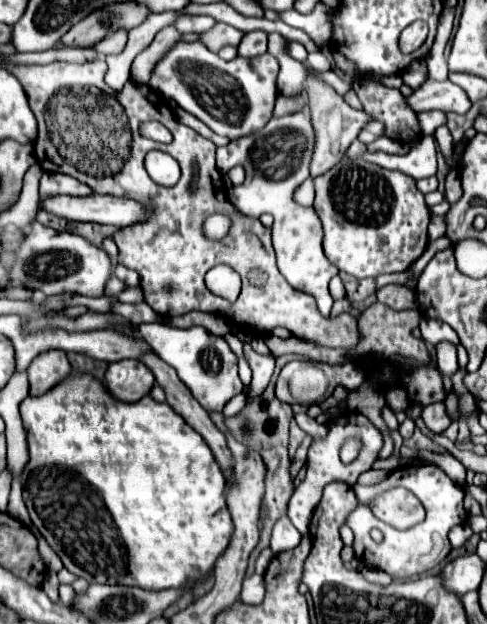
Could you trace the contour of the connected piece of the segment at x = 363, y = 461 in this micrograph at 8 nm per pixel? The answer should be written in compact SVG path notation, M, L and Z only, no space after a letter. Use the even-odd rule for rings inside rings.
M340 415L336 417L330 425L328 425L328 433L322 439L312 441L310 449L308 449L308 461L306 461L306 477L304 481L296 487L294 495L292 495L292 503L288 503L288 517L292 521L292 525L302 533L308 535L308 525L312 519L312 513L316 509L316 503L322 497L322 489L324 485L328 485L330 481L344 481L348 485L354 485L358 475L372 469L372 463L376 459L380 459L380 449L382 449L382 435L380 431L372 425L372 423L350 423L350 415ZM346 437L358 437L362 439L364 447L360 451L360 457L356 461L352 461L350 465L344 465L338 457L338 449L342 445L342 439Z

